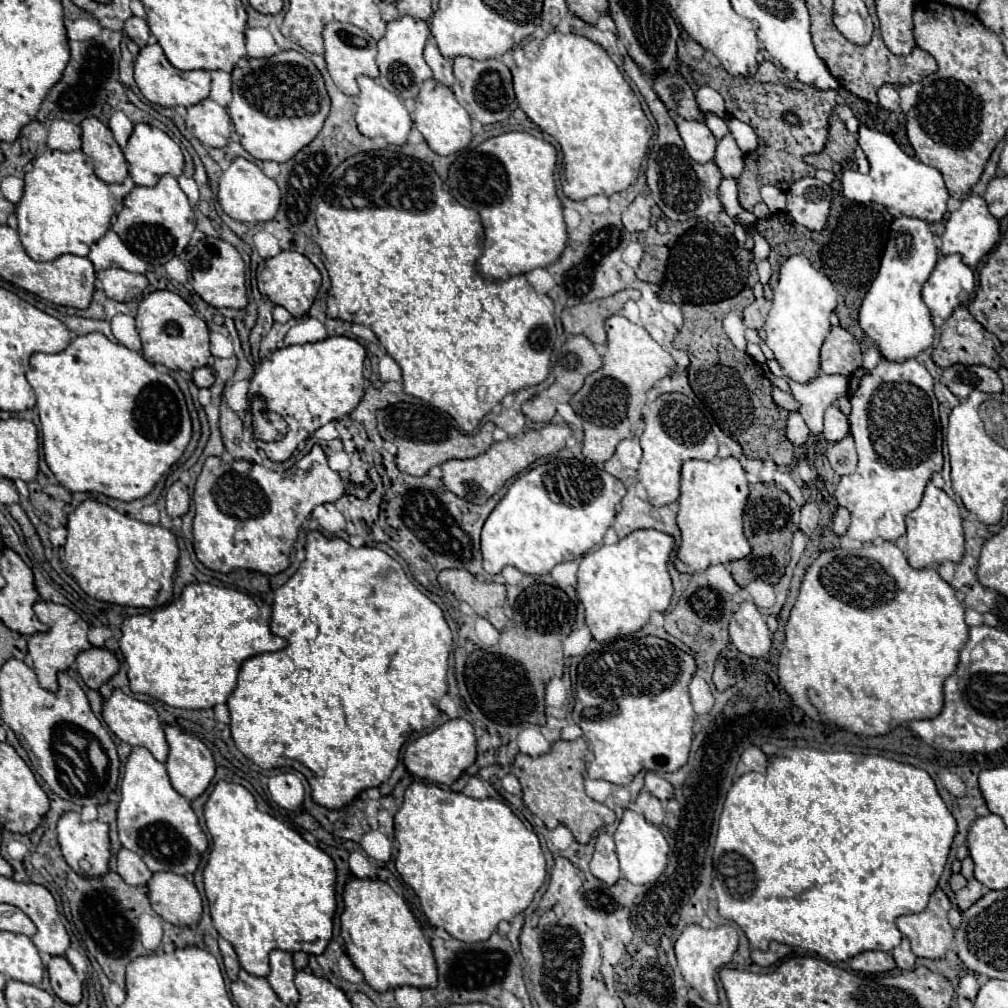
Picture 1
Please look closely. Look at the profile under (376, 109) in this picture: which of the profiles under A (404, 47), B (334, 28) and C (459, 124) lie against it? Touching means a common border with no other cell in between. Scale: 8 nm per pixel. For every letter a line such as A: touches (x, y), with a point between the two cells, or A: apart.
A: touches (393, 92)
B: touches (367, 76)
C: touches (420, 132)

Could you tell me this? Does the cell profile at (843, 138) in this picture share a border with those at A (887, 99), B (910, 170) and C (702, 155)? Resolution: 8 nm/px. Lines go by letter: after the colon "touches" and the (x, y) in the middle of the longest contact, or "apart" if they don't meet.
A: apart
B: touches (857, 139)
C: apart

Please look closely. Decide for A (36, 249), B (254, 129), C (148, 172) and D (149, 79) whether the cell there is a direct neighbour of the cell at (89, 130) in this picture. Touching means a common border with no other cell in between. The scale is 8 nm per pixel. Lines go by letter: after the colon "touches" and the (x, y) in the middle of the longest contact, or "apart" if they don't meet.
A: touches (93, 167)
B: apart
C: touches (127, 162)
D: apart

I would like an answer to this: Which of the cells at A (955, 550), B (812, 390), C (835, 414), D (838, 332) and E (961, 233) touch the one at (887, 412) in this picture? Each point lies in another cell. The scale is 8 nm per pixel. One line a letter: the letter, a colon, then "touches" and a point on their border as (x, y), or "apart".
A: touches (915, 508)
B: touches (848, 385)
C: touches (849, 425)
D: touches (854, 370)
E: apart

